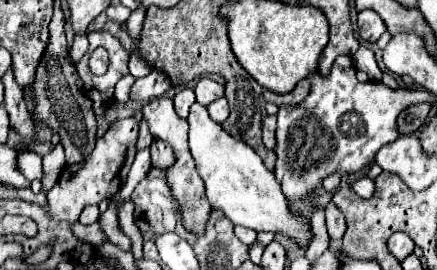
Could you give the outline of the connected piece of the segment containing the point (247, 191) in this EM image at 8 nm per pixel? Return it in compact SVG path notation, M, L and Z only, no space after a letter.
M194 103L188 115L190 123L190 151L196 161L196 169L206 183L206 195L214 209L220 209L234 225L242 225L254 231L282 233L292 239L300 249L308 249L314 233L304 215L292 213L288 199L284 197L274 173L268 171L262 159L246 145L228 135L222 125L208 117L204 105Z

